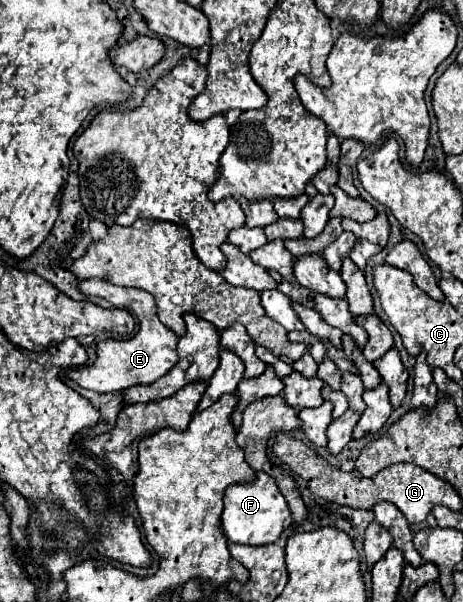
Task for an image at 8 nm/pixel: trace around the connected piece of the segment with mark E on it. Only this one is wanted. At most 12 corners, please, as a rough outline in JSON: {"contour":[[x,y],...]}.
{"contour":[[91,278],[87,296],[139,320],[129,340],[103,340],[95,364],[67,376],[93,392],[151,384],[177,364],[179,336],[149,292]]}

